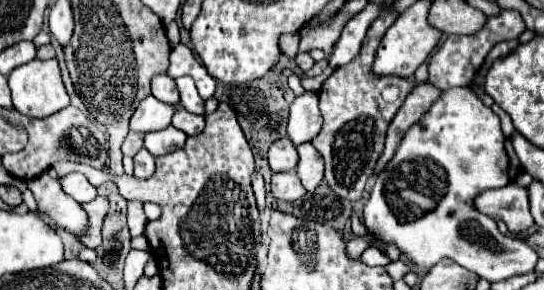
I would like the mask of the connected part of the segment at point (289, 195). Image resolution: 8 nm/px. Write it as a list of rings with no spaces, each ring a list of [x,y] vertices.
[[[278,172],[278,174],[272,174],[270,190],[272,190],[272,194],[278,200],[286,200],[286,202],[296,202],[296,200],[306,196],[306,190],[300,184],[296,172]]]

